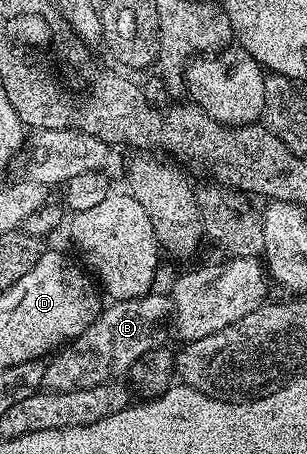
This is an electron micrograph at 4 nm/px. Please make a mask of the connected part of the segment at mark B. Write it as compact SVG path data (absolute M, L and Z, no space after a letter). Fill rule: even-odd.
M150 292L135 299L125 299L123 301L112 301L110 303L111 307L104 309L100 313L98 318L93 320L93 324L89 324L89 328L85 328L85 332L81 332L81 336L72 338L70 342L66 343L62 348L56 349L54 353L46 359L45 365L43 367L43 384L42 389L44 391L52 390L53 392L73 392L74 390L84 390L85 388L93 388L97 384L105 384L106 382L112 381L116 376L123 376L130 371L133 364L137 364L137 360L141 360L141 356L145 356L145 352L150 350L155 350L161 345L164 345L169 338L169 323L171 321L171 299L166 293L157 294L158 292Z

